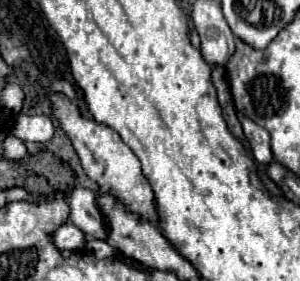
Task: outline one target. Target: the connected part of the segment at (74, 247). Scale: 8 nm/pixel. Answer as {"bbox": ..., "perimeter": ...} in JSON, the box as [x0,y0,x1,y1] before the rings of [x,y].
{"bbox":[54,223,86,251],"perimeter":[[[64,223],[56,233],[54,233],[54,243],[60,251],[70,249],[70,251],[80,251],[86,247],[86,235],[82,229],[78,229],[74,223]]]}

